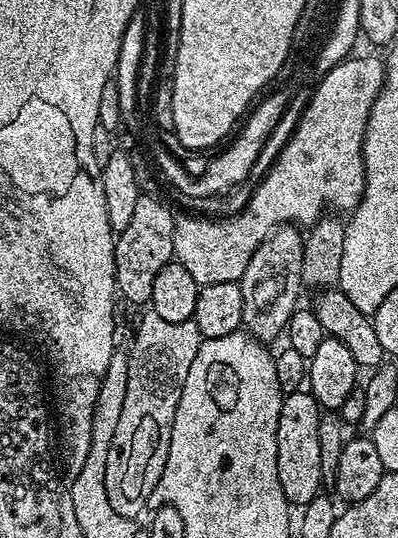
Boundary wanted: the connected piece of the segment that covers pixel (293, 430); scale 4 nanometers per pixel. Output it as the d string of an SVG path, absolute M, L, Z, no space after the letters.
M308 390L285 393L276 426L276 466L280 488L291 505L304 506L321 493L319 425L323 413L318 399Z

